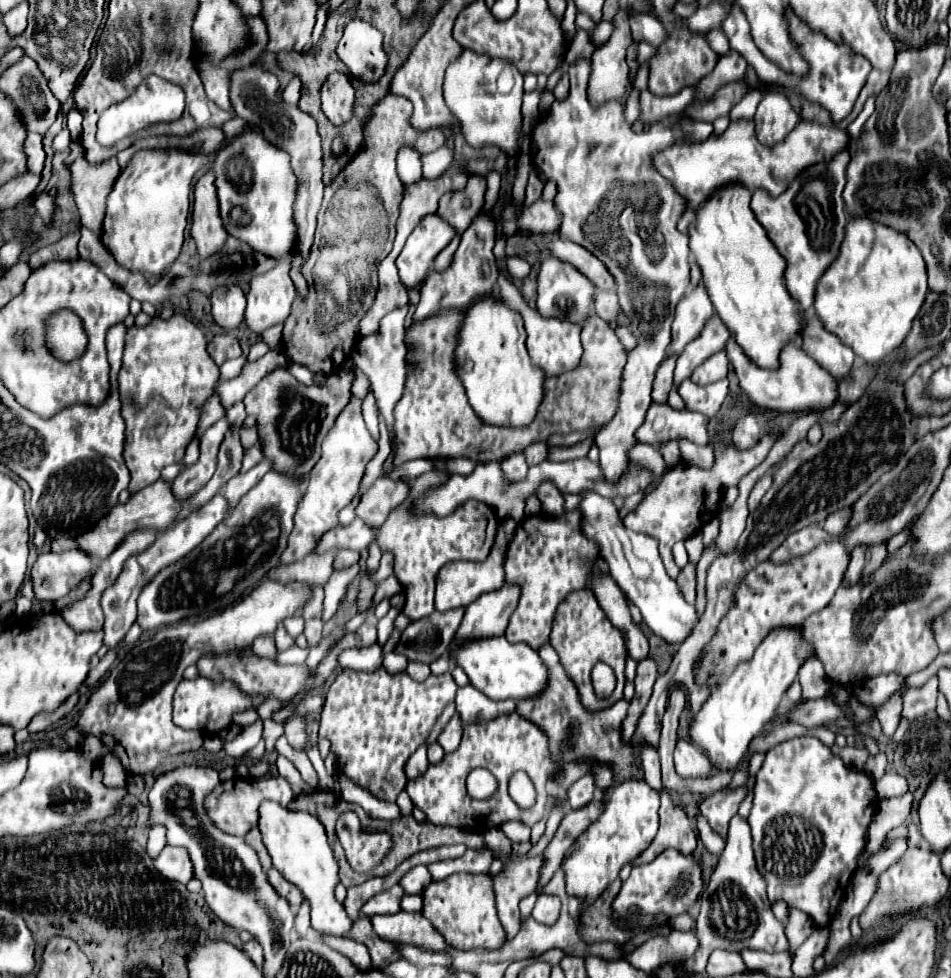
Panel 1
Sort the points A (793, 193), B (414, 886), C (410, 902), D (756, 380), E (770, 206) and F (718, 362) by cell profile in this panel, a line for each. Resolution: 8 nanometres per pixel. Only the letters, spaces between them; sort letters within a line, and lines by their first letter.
A E
B
C
D
F

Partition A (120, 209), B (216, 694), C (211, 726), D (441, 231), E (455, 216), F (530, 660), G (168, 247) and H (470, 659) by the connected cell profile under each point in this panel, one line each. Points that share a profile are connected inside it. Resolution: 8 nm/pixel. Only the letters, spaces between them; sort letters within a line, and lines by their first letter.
A G
B C
D
E
F H

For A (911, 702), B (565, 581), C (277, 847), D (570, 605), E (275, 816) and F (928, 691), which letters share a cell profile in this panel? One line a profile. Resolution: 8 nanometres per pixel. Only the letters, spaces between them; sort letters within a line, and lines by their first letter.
A F
B
C E
D

